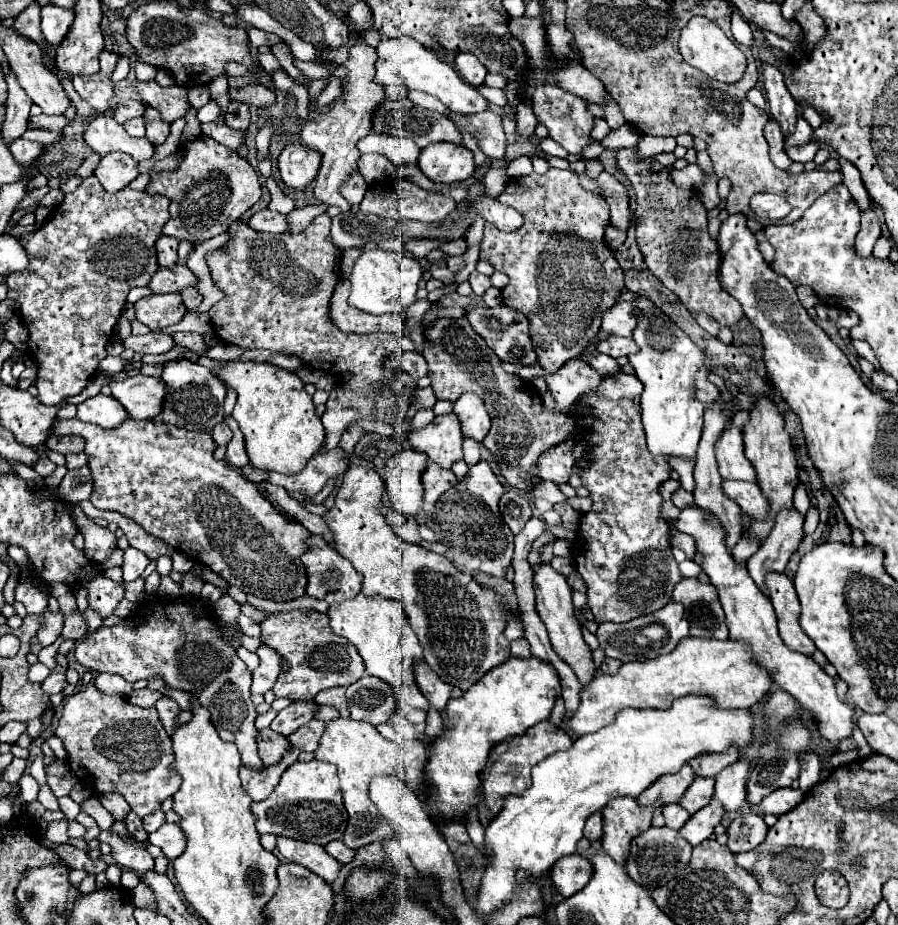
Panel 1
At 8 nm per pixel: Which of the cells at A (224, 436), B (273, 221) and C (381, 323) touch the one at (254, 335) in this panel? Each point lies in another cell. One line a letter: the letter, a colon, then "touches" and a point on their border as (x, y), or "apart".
A: apart
B: touches (265, 231)
C: touches (352, 332)

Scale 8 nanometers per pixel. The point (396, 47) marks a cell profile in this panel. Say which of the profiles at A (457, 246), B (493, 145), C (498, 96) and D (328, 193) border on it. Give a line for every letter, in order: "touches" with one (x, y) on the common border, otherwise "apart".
A: apart
B: touches (468, 114)
C: touches (483, 94)
D: touches (375, 68)

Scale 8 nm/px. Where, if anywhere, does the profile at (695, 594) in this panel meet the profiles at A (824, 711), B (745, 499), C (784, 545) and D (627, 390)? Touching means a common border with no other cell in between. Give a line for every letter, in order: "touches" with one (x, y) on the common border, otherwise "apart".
A: touches (721, 605)
B: apart
C: apart
D: touches (674, 587)

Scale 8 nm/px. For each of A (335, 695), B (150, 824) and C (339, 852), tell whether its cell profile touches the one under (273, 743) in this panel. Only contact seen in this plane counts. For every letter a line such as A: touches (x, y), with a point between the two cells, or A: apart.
A: apart
B: apart
C: apart

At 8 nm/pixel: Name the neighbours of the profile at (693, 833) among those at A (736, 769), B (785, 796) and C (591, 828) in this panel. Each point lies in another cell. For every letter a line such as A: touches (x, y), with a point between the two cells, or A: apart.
A: touches (719, 802)
B: apart
C: apart

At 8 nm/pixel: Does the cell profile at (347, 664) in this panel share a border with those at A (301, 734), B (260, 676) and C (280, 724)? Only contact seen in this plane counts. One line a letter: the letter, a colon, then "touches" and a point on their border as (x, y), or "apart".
A: apart
B: touches (271, 648)
C: touches (303, 700)

